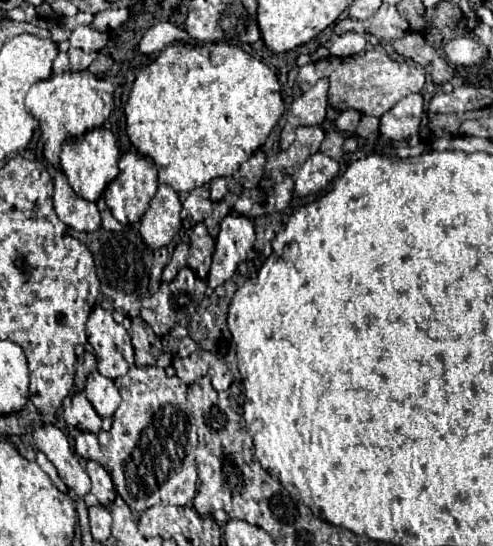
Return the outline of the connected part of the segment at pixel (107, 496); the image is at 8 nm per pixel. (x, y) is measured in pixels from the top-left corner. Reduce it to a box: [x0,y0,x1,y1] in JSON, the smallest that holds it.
[86,462,116,506]

